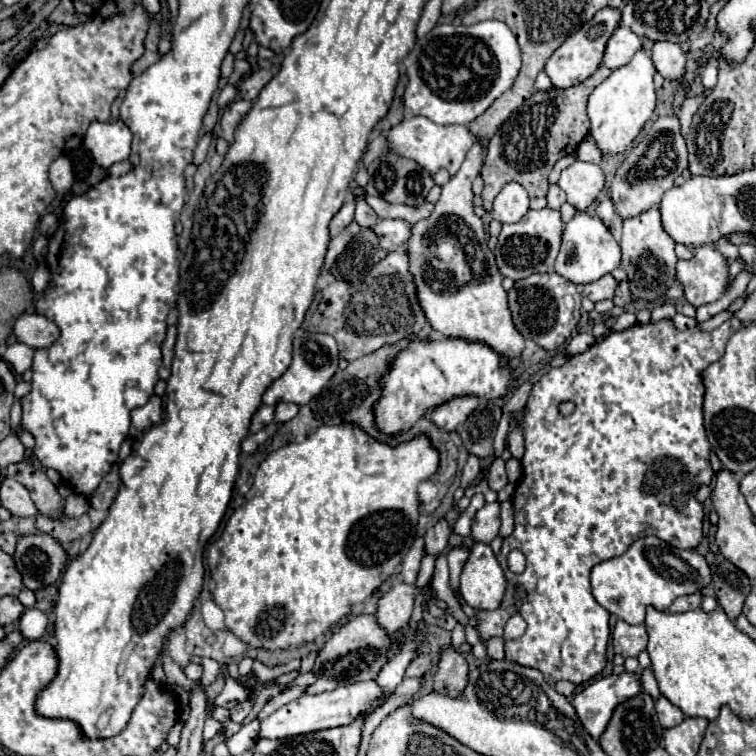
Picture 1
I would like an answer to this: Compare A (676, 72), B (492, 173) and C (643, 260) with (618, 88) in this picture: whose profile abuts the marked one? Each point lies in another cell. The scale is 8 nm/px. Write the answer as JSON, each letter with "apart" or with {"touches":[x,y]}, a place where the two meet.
{"A":{"touches":[651,61]},"B":{"touches":[588,100]},"C":"apart"}

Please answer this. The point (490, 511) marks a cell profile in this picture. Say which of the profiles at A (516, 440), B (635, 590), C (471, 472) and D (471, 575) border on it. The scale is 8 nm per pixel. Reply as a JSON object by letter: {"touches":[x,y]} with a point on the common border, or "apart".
{"A":"apart","B":"apart","C":"apart","D":{"touches":[481,542]}}

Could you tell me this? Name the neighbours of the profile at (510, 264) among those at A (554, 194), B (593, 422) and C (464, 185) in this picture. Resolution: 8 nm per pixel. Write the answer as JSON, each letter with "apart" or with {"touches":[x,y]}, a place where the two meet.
{"A":{"touches":[553,208]},"B":"apart","C":{"touches":[497,265]}}

